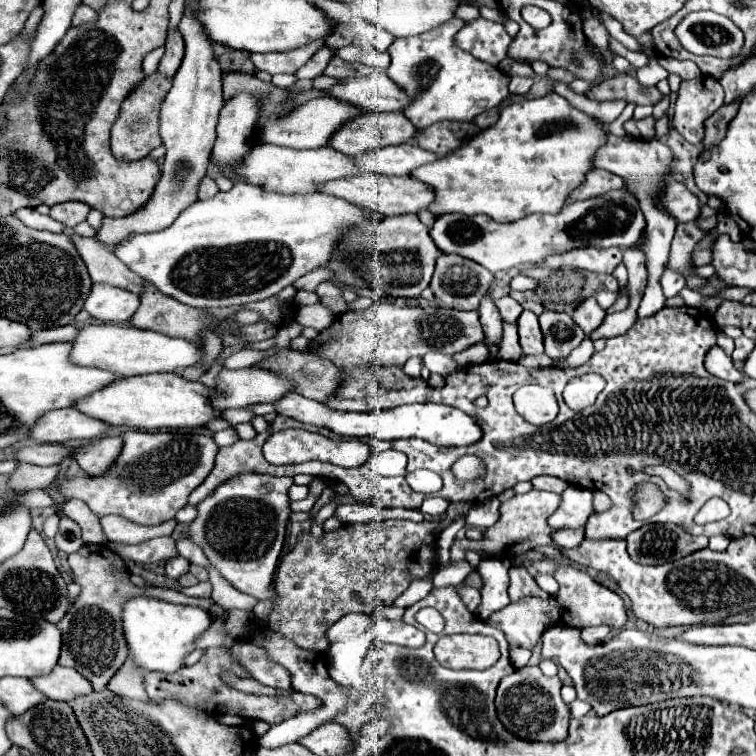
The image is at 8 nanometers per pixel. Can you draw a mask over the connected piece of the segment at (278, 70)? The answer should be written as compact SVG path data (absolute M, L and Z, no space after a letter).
M313 40L313 42L305 44L305 46L289 50L289 52L251 54L251 60L253 60L257 70L265 70L269 74L295 74L323 46L325 46L323 40Z

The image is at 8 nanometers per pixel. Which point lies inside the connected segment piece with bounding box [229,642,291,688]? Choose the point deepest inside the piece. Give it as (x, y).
(247, 654)

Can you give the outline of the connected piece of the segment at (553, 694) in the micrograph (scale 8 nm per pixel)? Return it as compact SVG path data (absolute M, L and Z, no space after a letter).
M525 666L505 676L497 688L495 706L497 718L513 736L527 742L561 742L567 738L569 728L569 706L561 700L561 680L559 676L545 678L539 666Z

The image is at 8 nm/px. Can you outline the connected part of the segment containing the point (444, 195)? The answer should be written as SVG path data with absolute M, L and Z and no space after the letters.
M547 94L539 100L505 106L497 124L481 130L479 136L469 138L457 150L439 156L435 162L415 168L411 176L433 188L435 198L429 204L429 212L435 216L451 212L471 216L483 212L497 222L513 222L535 212L559 214L567 192L583 180L589 168L593 168L591 156L599 144L605 144L605 128L597 120L571 108L561 96Z

